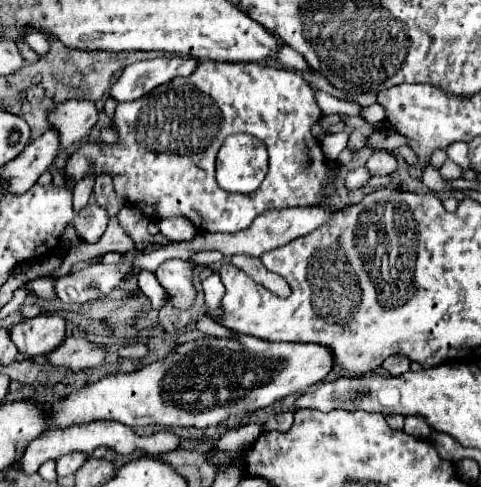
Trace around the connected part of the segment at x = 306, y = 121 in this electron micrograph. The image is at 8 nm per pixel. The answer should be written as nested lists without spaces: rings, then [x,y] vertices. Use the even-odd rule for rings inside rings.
[[[202,61],[200,67],[198,67],[190,77],[176,77],[176,79],[172,79],[172,81],[168,81],[168,83],[156,87],[150,95],[144,95],[144,97],[140,97],[140,99],[136,99],[136,101],[130,101],[130,103],[118,103],[118,107],[116,107],[116,117],[114,117],[114,129],[116,129],[116,133],[120,135],[120,141],[118,141],[116,145],[108,145],[108,143],[96,145],[96,143],[92,143],[92,141],[90,141],[90,143],[84,143],[84,145],[70,157],[70,161],[66,163],[64,171],[66,171],[66,179],[70,179],[70,181],[80,181],[80,179],[86,175],[86,171],[90,171],[90,167],[96,167],[98,175],[100,175],[100,171],[110,173],[112,179],[114,179],[114,189],[116,189],[116,193],[118,193],[124,201],[128,201],[128,203],[132,203],[134,207],[142,209],[150,219],[186,217],[186,219],[190,219],[190,221],[194,223],[194,227],[196,227],[200,233],[204,233],[204,231],[206,231],[206,233],[216,233],[216,231],[218,231],[218,233],[236,233],[236,231],[248,229],[248,227],[252,225],[252,221],[254,221],[260,213],[264,213],[264,211],[270,211],[270,209],[286,209],[286,207],[298,207],[298,205],[314,205],[314,203],[320,203],[320,201],[326,201],[326,199],[332,197],[336,185],[332,183],[332,185],[328,185],[328,187],[322,187],[322,181],[328,177],[328,161],[326,161],[326,157],[324,157],[324,153],[322,153],[322,149],[320,149],[320,143],[314,141],[314,139],[312,139],[312,133],[310,133],[314,121],[318,121],[320,117],[322,117],[322,111],[320,111],[316,99],[314,99],[314,89],[310,87],[310,83],[306,83],[306,81],[302,79],[300,73],[286,71],[286,69],[276,69],[276,67],[268,67],[268,65],[262,65],[262,63]],[[234,133],[248,133],[248,135],[254,135],[254,137],[262,139],[264,145],[266,145],[266,149],[268,149],[268,157],[270,157],[270,159],[268,159],[270,169],[268,169],[266,179],[262,181],[262,185],[260,185],[256,191],[252,191],[252,193],[248,193],[248,195],[242,195],[242,193],[228,193],[228,191],[220,189],[218,183],[216,183],[216,177],[214,177],[216,153],[218,153],[218,149],[222,147],[224,139],[226,139],[228,135],[234,135]]]

